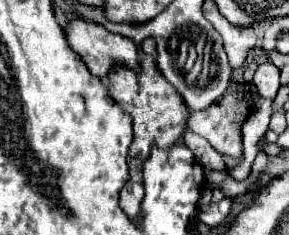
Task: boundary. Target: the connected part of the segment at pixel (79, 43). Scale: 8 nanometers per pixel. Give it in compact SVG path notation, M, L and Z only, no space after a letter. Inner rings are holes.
M72 19L64 29L64 37L66 37L66 43L70 45L70 49L84 61L84 65L88 67L88 71L92 75L106 77L108 71L114 67L114 63L120 63L120 61L126 67L132 67L132 70L140 73L140 64L138 63L140 45L130 41L128 37L114 35L114 33L106 31L102 25L96 25L96 23L84 21L84 19Z

